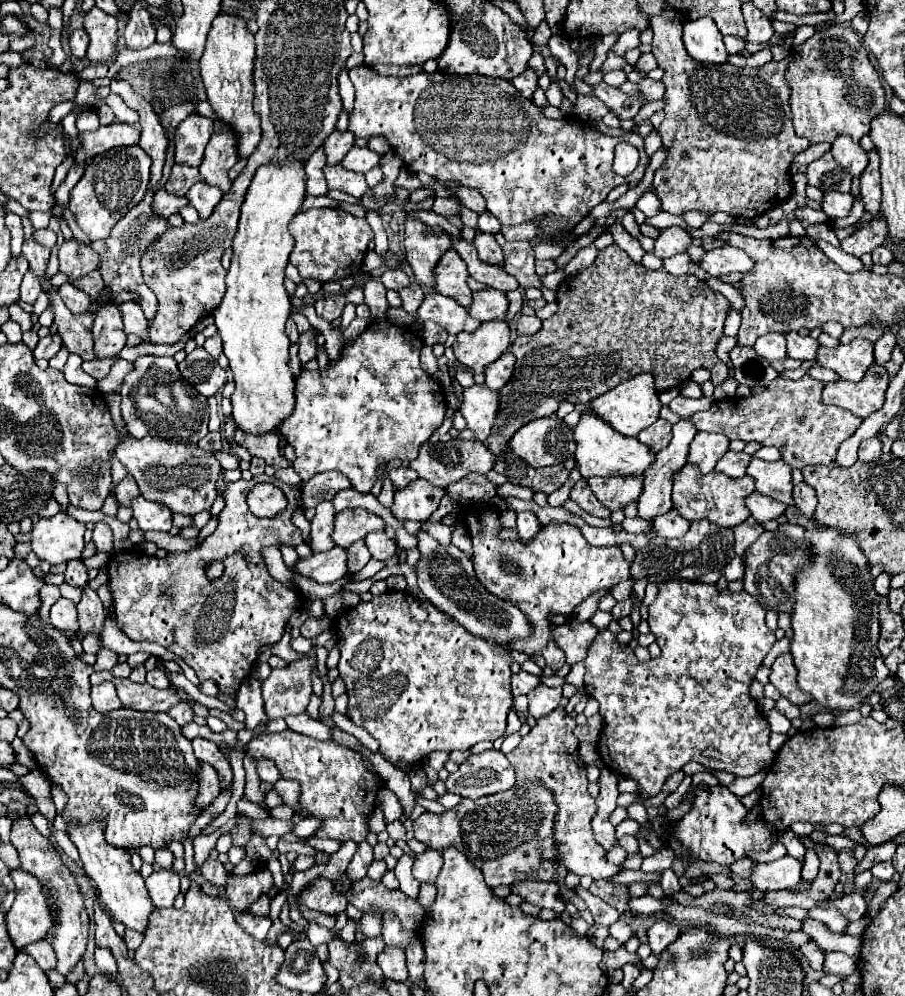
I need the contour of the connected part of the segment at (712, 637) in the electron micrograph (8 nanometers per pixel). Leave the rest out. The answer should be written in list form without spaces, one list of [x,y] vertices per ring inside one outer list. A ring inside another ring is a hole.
[[[665,581],[665,583],[661,583],[661,589],[657,593],[655,603],[649,605],[649,625],[651,625],[651,629],[657,637],[659,647],[661,647],[661,655],[657,659],[649,659],[647,663],[637,661],[633,649],[629,649],[627,645],[615,643],[615,637],[611,635],[609,629],[599,631],[599,635],[591,643],[587,659],[585,659],[585,669],[587,669],[587,673],[585,673],[585,693],[599,701],[599,715],[603,717],[603,731],[601,731],[603,737],[599,739],[597,747],[599,747],[599,753],[601,753],[601,759],[603,759],[605,767],[611,769],[615,775],[631,777],[631,779],[639,781],[641,795],[657,795],[661,791],[665,779],[671,773],[679,771],[689,761],[697,761],[697,763],[701,763],[705,767],[711,767],[711,769],[729,771],[737,777],[749,777],[749,775],[759,773],[763,769],[763,765],[771,763],[773,757],[775,757],[775,753],[767,745],[771,729],[769,729],[757,701],[753,701],[753,697],[749,695],[749,687],[755,679],[755,673],[757,673],[761,661],[765,659],[765,655],[769,653],[771,645],[775,643],[775,633],[765,625],[765,609],[749,593],[719,591],[715,585],[707,585],[707,583],[699,583],[699,581]]]

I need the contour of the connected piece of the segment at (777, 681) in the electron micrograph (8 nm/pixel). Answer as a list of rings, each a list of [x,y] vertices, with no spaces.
[[[783,653],[775,659],[769,679],[781,691],[781,695],[787,697],[791,703],[803,705],[803,703],[811,701],[811,695],[803,693],[797,685],[797,669],[795,669],[791,653]]]

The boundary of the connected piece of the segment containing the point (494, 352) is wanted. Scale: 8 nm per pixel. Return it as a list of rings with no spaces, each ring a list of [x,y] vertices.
[[[487,321],[475,333],[459,333],[453,351],[459,363],[483,373],[483,369],[499,359],[509,347],[509,325],[505,321]]]

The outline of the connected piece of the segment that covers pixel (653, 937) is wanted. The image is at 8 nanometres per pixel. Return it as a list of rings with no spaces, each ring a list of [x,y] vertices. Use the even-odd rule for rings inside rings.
[[[661,919],[661,921],[653,923],[653,927],[647,931],[647,935],[649,935],[649,947],[651,947],[653,955],[659,955],[681,935],[681,931],[673,921]]]

